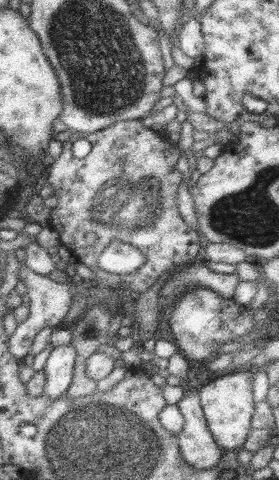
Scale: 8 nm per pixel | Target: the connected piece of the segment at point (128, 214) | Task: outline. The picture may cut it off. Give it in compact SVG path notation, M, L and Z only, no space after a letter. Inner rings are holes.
M129 120L124 122L117 122L116 125L112 125L109 129L104 129L100 131L95 131L91 134L84 134L85 139L87 139L92 147L91 152L82 159L74 159L71 154L71 144L74 143L74 132L68 140L64 140L62 152L57 159L55 159L53 165L50 165L50 175L48 175L48 184L52 186L52 191L57 198L57 204L51 208L51 216L49 219L49 227L54 229L54 231L58 231L60 235L60 243L65 245L72 253L73 259L79 263L84 263L87 265L94 273L96 277L93 280L93 284L100 285L101 288L104 287L112 287L113 289L122 289L123 291L132 291L132 293L138 295L140 293L136 293L136 291L140 291L142 287L152 287L158 279L160 279L160 275L164 275L166 271L172 271L174 267L179 267L183 263L193 263L200 259L203 255L203 246L205 245L205 241L202 238L202 235L199 233L199 230L194 227L188 226L186 222L180 216L180 212L178 211L178 202L177 202L177 194L179 185L183 181L183 175L177 171L175 168L176 162L182 153L180 152L180 148L178 148L176 143L170 141L166 135L162 132L157 132L152 130L152 128L142 127L141 120ZM88 233L95 233L98 236L98 241L89 246L85 242L85 237ZM118 238L127 244L133 245L137 247L144 255L146 256L146 261L141 265L140 271L132 274L113 274L107 271L104 271L99 267L99 257L103 252L103 249L114 241L114 239Z

